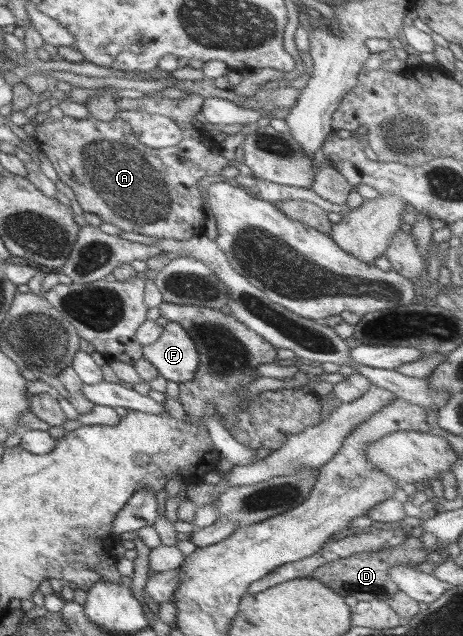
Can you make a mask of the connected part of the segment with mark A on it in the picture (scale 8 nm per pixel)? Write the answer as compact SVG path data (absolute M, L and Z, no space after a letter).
M188 93L186 98L176 100L166 96L143 96L140 98L118 98L119 107L125 111L142 113L148 111L170 118L183 131L184 137L179 143L168 148L148 148L142 137L133 133L132 127L125 121L113 120L109 123L95 120L89 115L79 120L71 117L52 119L36 124L36 133L32 139L36 149L43 151L51 161L59 179L74 191L79 205L85 213L93 213L103 222L111 223L121 231L141 233L153 239L176 239L181 241L201 234L206 218L197 183L207 175L220 175L224 167L231 164L220 153L220 144L191 123L193 116L200 112L205 99Z

